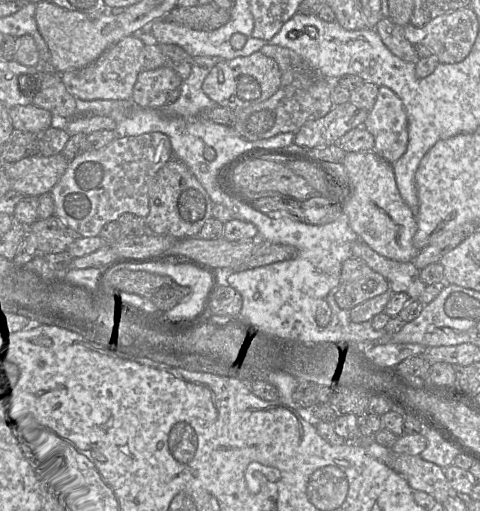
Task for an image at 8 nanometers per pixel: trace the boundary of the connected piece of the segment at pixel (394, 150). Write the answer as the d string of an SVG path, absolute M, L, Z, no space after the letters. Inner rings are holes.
M380 86L373 108L363 125L374 137L373 152L390 163L397 161L407 150L408 119L404 104L399 96L389 87Z

